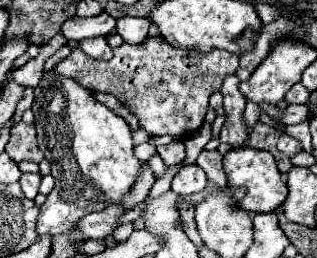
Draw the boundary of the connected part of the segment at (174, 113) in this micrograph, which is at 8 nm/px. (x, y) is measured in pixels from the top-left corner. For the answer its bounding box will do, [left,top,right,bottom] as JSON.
[54,39,238,139]

